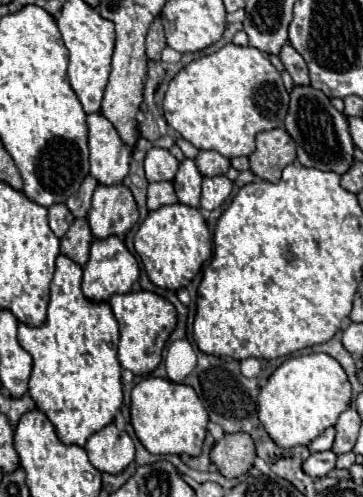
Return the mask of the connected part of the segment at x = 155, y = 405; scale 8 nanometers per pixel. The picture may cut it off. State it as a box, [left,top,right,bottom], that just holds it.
[130,376,208,456]

